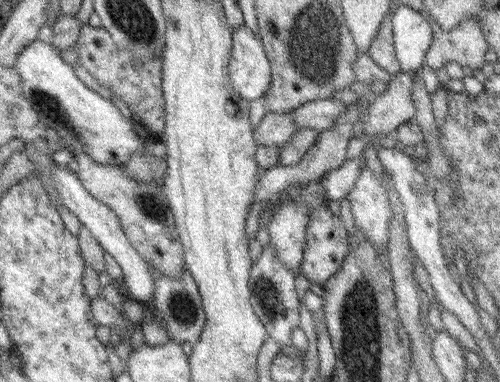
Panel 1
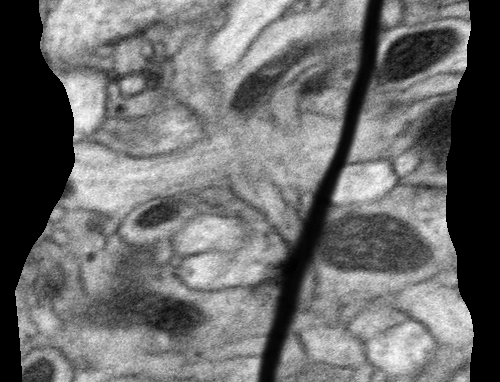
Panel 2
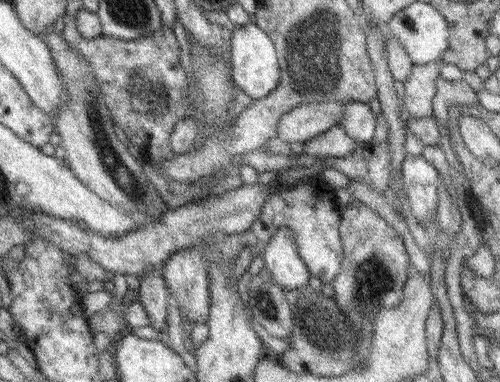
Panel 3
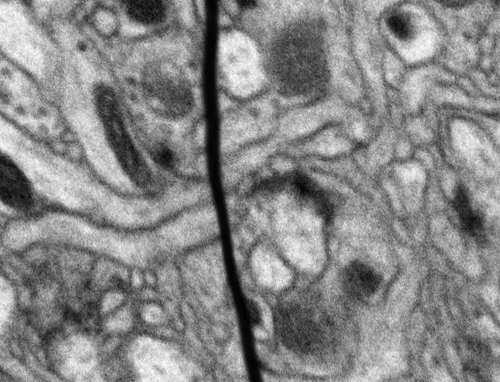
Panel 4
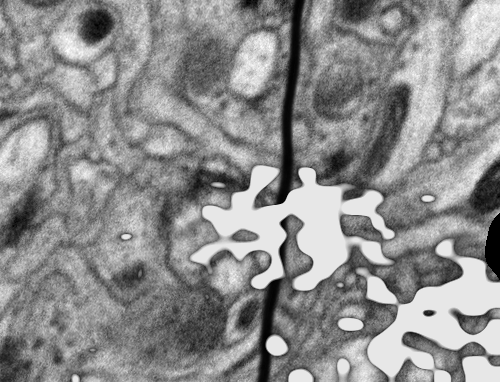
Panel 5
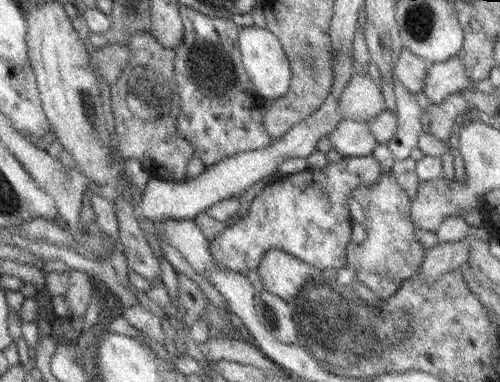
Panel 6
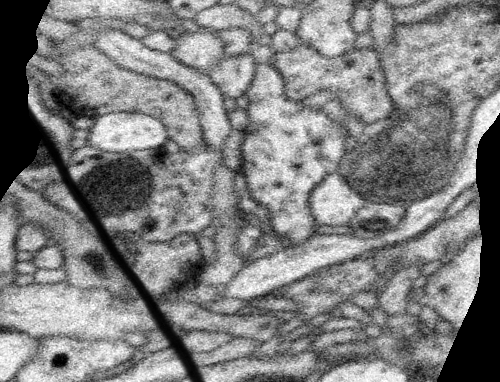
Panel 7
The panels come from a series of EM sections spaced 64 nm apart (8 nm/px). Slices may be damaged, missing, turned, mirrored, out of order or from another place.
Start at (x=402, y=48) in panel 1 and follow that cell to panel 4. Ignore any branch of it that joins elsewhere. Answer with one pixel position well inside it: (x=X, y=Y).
(x=409, y=29)

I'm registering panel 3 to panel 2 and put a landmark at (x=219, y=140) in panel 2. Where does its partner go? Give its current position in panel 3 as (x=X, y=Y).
(x=192, y=239)

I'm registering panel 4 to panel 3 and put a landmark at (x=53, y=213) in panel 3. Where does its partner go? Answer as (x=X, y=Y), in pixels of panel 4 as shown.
(x=73, y=211)

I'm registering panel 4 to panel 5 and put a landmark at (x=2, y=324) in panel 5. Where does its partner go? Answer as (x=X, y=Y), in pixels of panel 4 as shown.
(x=491, y=325)

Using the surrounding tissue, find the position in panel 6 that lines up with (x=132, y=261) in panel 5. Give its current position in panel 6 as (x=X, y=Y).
(x=378, y=260)

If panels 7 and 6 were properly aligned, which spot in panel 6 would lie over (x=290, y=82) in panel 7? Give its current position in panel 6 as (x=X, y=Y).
(x=373, y=191)

